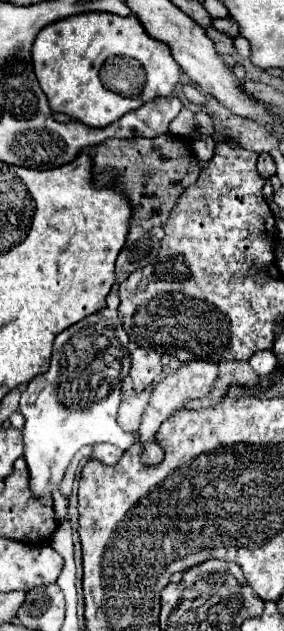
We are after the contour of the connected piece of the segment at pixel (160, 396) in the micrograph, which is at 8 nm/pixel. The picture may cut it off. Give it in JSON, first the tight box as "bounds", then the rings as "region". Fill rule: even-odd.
{"bounds":[138,360,218,466],"region":[[[190,360],[190,362],[182,362],[182,374],[180,368],[172,374],[168,374],[162,382],[158,382],[150,394],[148,406],[142,414],[142,422],[138,428],[138,442],[142,444],[142,462],[148,466],[156,466],[164,460],[164,448],[158,444],[156,440],[156,432],[160,430],[160,424],[170,418],[178,408],[184,406],[184,400],[188,398],[202,398],[212,390],[214,381],[218,375],[218,364],[213,362],[202,362],[202,360]]]}

